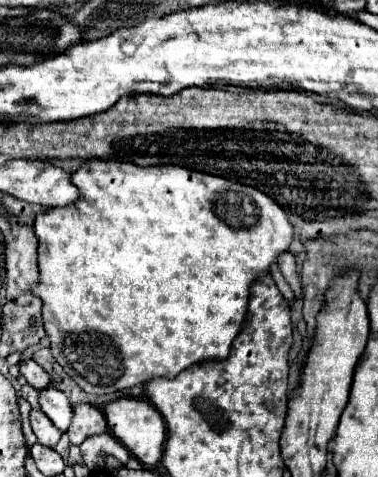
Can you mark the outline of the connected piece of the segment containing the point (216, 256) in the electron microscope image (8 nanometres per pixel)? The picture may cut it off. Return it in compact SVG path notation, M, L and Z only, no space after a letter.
M92 159L82 163L70 179L74 179L74 185L78 187L82 199L78 203L72 203L70 207L46 209L34 219L34 233L38 237L40 279L32 287L32 291L36 297L42 299L42 323L46 335L50 337L50 351L56 363L80 385L80 389L84 389L86 393L104 395L140 385L152 377L174 379L178 373L204 359L226 359L232 341L246 319L250 285L258 275L268 273L268 267L278 259L282 251L288 251L288 245L292 243L294 229L282 207L254 187L246 187L242 183L186 167L138 167L124 161Z

